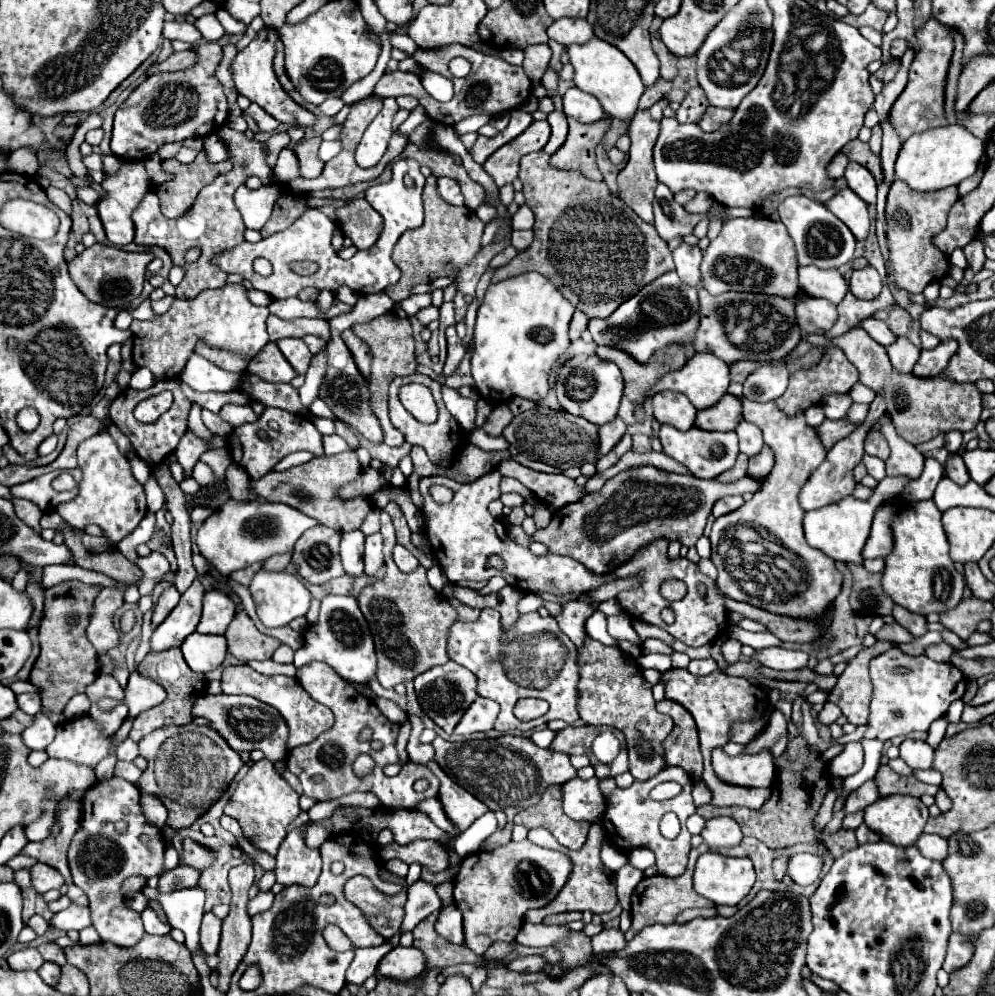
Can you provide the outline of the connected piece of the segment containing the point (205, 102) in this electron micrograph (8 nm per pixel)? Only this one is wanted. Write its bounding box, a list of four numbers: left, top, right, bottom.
[112,42,228,160]

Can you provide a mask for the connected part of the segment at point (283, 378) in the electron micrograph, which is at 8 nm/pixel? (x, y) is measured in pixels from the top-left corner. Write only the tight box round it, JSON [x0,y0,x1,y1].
[248,342,296,382]

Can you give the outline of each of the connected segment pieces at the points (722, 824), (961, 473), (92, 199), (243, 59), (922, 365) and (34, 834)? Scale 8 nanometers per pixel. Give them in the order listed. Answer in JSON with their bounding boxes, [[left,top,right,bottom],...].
[[702,816,744,850],[944,454,970,486],[76,186,98,206],[232,28,316,128],[912,340,958,378],[26,800,58,842]]

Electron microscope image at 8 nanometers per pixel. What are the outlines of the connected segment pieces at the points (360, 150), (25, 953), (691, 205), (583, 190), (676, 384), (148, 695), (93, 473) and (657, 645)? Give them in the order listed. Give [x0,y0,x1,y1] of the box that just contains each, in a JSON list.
[[355,98,398,166],[6,948,42,970],[684,194,712,214],[492,150,674,318],[650,352,730,408],[124,672,166,716],[56,430,147,546],[642,638,674,654]]

